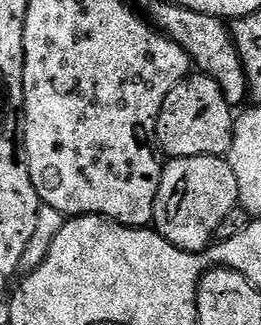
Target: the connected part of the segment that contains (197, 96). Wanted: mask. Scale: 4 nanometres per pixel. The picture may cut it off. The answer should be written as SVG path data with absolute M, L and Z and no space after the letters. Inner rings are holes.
M203 73L186 77L164 99L156 123L158 148L167 158L226 157L232 147L235 110L224 99L224 91Z

